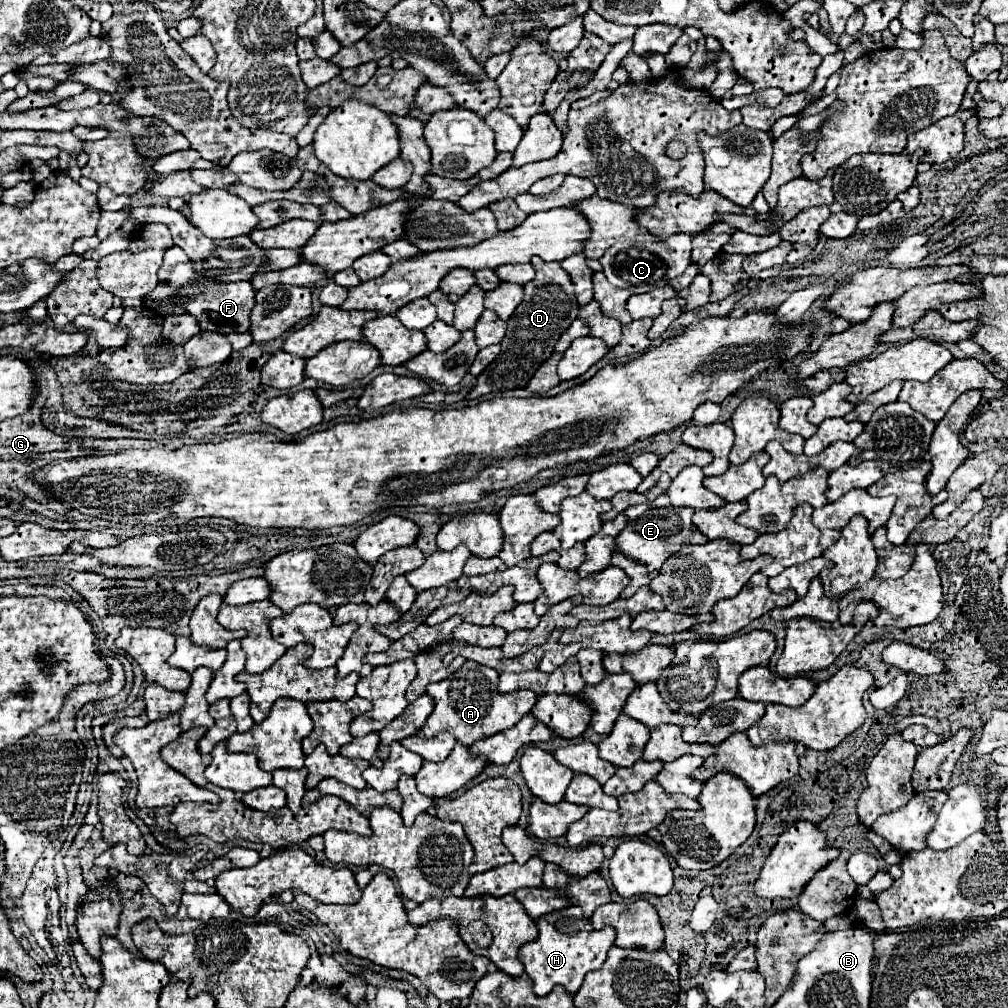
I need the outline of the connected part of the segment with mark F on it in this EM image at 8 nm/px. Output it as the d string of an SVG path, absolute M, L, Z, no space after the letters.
M171 247L165 253L165 261L159 269L157 287L145 295L149 299L149 307L157 311L161 317L171 315L193 315L199 321L201 331L213 331L221 335L229 333L245 333L249 329L249 313L255 305L255 289L249 281L221 281L205 277L201 271L193 269L193 263L179 247Z

